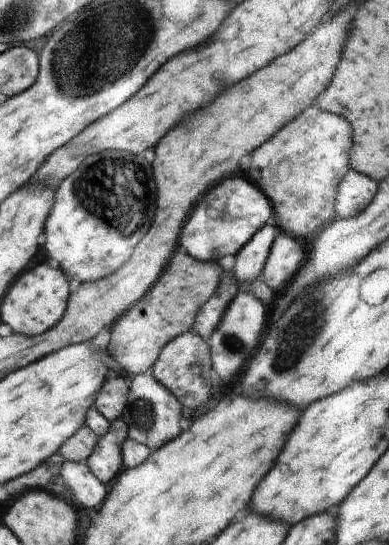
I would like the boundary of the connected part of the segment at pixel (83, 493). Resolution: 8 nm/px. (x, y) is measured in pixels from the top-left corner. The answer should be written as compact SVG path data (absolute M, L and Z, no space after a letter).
M66 459L63 465L63 477L69 483L75 501L83 507L101 509L112 486L103 483L92 470L89 462L69 461Z

